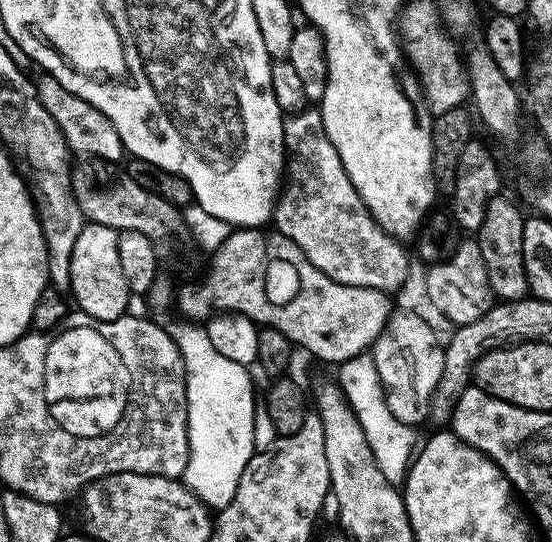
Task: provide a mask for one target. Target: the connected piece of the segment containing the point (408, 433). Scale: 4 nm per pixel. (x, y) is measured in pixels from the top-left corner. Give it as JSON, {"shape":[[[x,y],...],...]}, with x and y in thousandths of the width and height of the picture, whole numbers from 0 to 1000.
{"shape":[[[667,651],[616,670],[614,683],[618,683],[614,710],[656,790],[658,804],[665,808],[665,819],[676,836],[676,849],[687,871],[694,871],[694,878],[705,889],[732,891],[734,876],[741,873],[745,847],[752,838],[750,788],[734,786],[723,775],[716,775],[716,768],[697,744],[697,718],[690,710],[679,672]]]}

